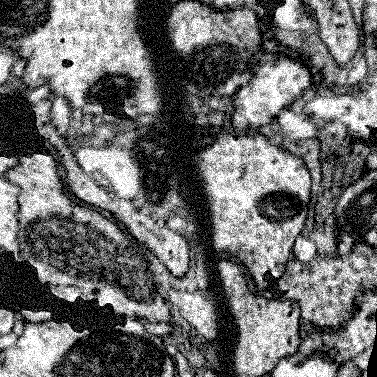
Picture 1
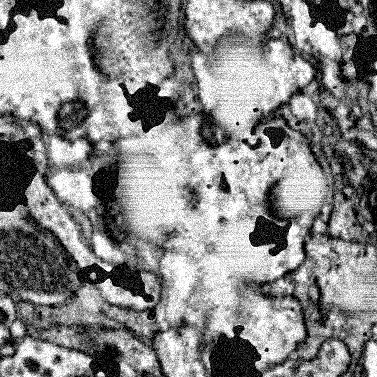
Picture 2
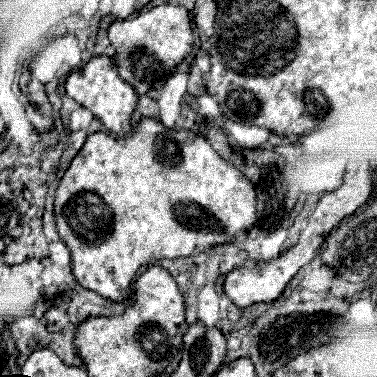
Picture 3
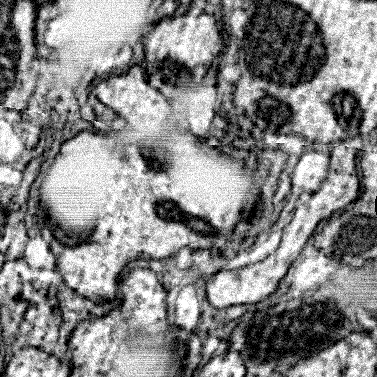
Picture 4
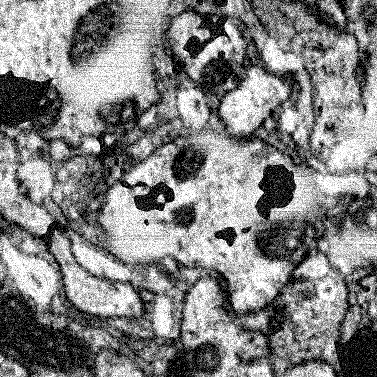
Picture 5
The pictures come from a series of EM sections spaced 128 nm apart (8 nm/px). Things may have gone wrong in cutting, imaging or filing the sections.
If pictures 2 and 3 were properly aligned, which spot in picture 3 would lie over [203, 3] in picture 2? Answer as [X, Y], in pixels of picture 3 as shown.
[169, 15]

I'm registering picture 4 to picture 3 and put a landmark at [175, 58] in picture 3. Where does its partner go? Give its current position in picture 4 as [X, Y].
[197, 63]

